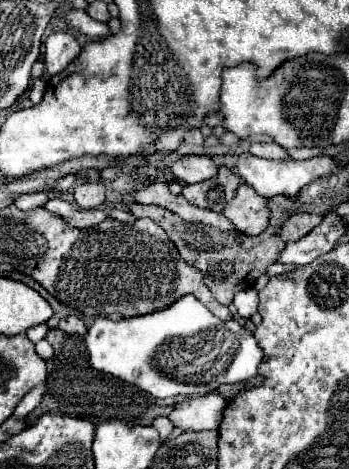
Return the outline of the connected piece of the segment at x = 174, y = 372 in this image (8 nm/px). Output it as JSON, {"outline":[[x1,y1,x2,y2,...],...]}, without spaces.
{"outline":[[193,294,179,298,167,310,151,312,145,316,135,316,127,320,113,322,109,318,97,318,85,336,89,364,105,374,111,374,127,384,135,384,143,392,151,394,153,398,185,398,185,396,203,396,219,388,219,384,233,384,243,382,257,376,259,362,263,352,255,342,255,336,239,326,235,320,223,322,215,318]]}

